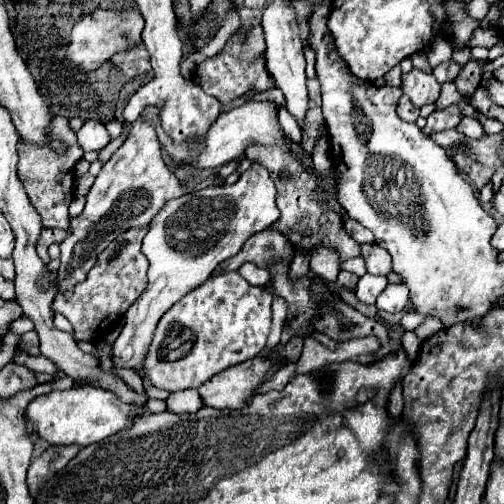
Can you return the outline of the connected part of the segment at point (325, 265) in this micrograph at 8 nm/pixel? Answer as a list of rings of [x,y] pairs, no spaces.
[[[323,246],[311,252],[310,270],[324,280],[334,282],[340,271],[339,254]]]

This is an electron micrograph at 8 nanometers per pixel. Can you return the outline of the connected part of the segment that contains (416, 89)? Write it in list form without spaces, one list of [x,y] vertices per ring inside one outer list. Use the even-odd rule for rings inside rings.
[[[413,68],[411,72],[403,74],[403,84],[401,84],[403,94],[411,98],[411,102],[421,108],[425,104],[433,104],[439,98],[441,84],[435,80],[433,74],[427,74],[423,70]]]

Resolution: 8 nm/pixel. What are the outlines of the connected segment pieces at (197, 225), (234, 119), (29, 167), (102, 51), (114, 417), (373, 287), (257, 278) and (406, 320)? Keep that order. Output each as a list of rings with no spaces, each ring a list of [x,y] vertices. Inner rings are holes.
[[[253,162],[241,178],[229,186],[205,188],[167,202],[151,220],[151,228],[143,240],[143,254],[149,260],[149,286],[125,314],[125,326],[113,344],[113,366],[137,370],[149,398],[165,400],[171,392],[155,388],[143,372],[143,362],[161,316],[185,294],[201,286],[211,272],[227,258],[235,256],[245,240],[279,220],[281,212],[275,204],[275,186],[269,172]]]
[[[245,102],[239,106],[229,108],[227,112],[223,110],[217,120],[209,126],[205,138],[203,138],[203,148],[199,152],[191,150],[191,138],[183,144],[173,144],[173,140],[165,134],[161,126],[157,126],[157,136],[161,142],[161,148],[167,150],[171,160],[177,166],[193,166],[193,168],[219,168],[231,160],[237,160],[243,156],[245,148],[249,144],[285,144],[289,142],[287,136],[283,134],[279,120],[277,120],[277,108],[273,102]]]
[[[55,116],[53,122],[61,122],[61,142],[67,146],[67,152],[63,156],[59,156],[47,146],[31,146],[31,144],[25,144],[23,140],[19,140],[17,174],[21,178],[21,184],[31,200],[31,204],[35,206],[37,214],[41,216],[43,228],[67,228],[67,220],[69,220],[67,208],[73,200],[73,182],[75,182],[73,168],[83,158],[83,150],[77,146],[77,136],[69,128],[69,122],[65,118]]]
[[[99,8],[97,12],[93,12],[91,16],[85,16],[73,26],[71,42],[67,46],[67,58],[75,62],[83,72],[93,72],[103,62],[107,62],[115,52],[127,50],[131,48],[131,44],[139,44],[141,30],[143,30],[143,16],[139,16],[137,8],[127,8],[121,12]]]
[[[73,386],[69,390],[53,390],[49,394],[37,396],[25,410],[25,418],[33,424],[35,436],[53,446],[55,444],[89,446],[119,430],[129,428],[131,418],[135,414],[137,408],[131,408],[131,404],[123,404],[117,396],[111,396],[111,392],[83,386]]]
[[[365,274],[365,276],[361,276],[355,294],[357,294],[357,298],[359,298],[361,302],[365,302],[365,304],[375,304],[377,296],[385,290],[385,286],[387,286],[387,278],[385,278],[385,276]]]
[[[243,264],[243,268],[239,268],[237,272],[253,286],[267,286],[269,284],[269,272],[265,268],[257,268],[255,264]]]
[[[411,312],[411,313],[406,314],[401,319],[400,325],[406,331],[414,331],[428,317],[429,317],[429,315],[421,315],[417,312]]]

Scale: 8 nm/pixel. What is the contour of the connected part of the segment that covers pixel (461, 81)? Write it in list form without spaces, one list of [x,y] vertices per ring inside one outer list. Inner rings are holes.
[[[471,56],[471,60],[462,68],[454,83],[465,96],[470,96],[479,87],[483,73],[481,67],[485,62],[487,60],[477,60]]]

